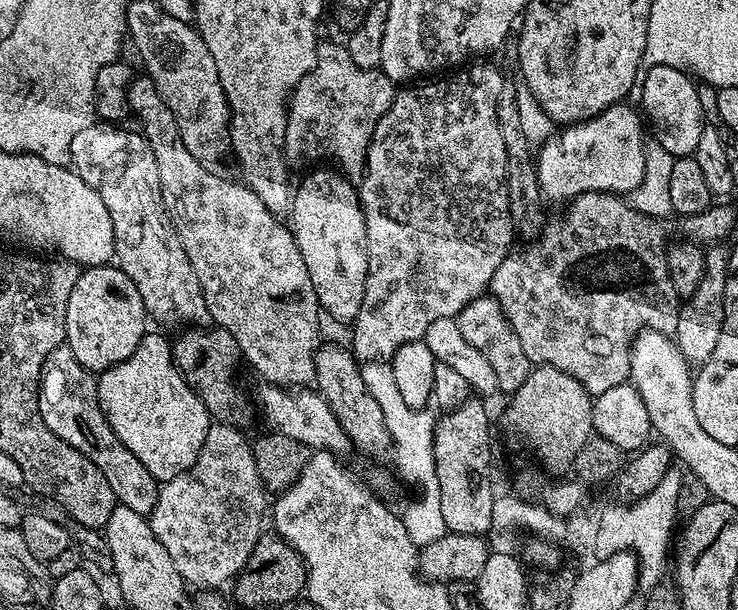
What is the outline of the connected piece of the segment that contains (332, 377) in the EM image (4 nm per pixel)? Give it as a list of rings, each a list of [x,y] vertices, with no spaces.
[[[321,343],[314,356],[315,387],[330,406],[330,410],[334,410],[353,449],[357,448],[368,456],[384,456],[387,452],[389,455],[392,435],[386,426],[384,411],[382,406],[378,406],[374,394],[370,394],[364,381],[365,373],[360,372],[360,369],[361,365],[347,347],[339,348],[336,344]]]

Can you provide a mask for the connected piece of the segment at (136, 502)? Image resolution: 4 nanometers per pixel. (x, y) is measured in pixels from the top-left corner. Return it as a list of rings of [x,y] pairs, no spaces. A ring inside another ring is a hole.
[[[61,346],[48,356],[44,363],[44,370],[40,378],[40,395],[36,398],[36,405],[44,426],[53,432],[62,442],[74,446],[87,460],[94,462],[98,470],[102,470],[102,478],[110,486],[119,503],[125,504],[130,510],[148,516],[156,505],[160,493],[160,484],[122,446],[118,434],[110,426],[100,408],[100,399],[96,389],[97,377],[83,368],[74,358],[74,354],[66,346]]]

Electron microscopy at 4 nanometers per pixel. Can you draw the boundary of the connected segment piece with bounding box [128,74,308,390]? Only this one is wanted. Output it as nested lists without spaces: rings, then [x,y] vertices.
[[[137,75],[128,85],[128,110],[133,117],[136,115],[148,139],[147,151],[158,166],[160,200],[168,212],[173,230],[182,242],[182,250],[186,250],[186,258],[190,258],[190,266],[194,266],[211,323],[234,336],[241,357],[264,382],[289,390],[307,389],[304,383],[304,336],[300,336],[300,332],[292,332],[292,328],[284,328],[284,332],[280,332],[280,300],[300,300],[302,254],[291,227],[281,217],[266,210],[266,202],[262,202],[262,198],[258,198],[258,194],[254,194],[247,184],[235,184],[224,176],[215,176],[211,167],[196,161],[194,154],[190,154],[182,142],[174,114],[148,75]]]

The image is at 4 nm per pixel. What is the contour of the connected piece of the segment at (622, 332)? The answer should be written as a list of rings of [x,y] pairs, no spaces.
[[[583,192],[580,196],[571,197],[572,209],[561,218],[560,224],[549,223],[539,239],[525,243],[521,252],[509,251],[508,257],[494,270],[494,278],[490,285],[490,295],[501,304],[506,318],[512,323],[513,330],[522,342],[522,350],[526,350],[526,358],[532,360],[533,365],[549,364],[578,378],[582,386],[593,398],[606,394],[613,386],[629,383],[632,371],[630,358],[632,357],[632,341],[637,334],[646,328],[653,328],[659,332],[675,333],[680,317],[682,298],[674,290],[674,282],[670,278],[668,269],[668,248],[664,244],[664,228],[659,224],[656,216],[647,216],[632,207],[627,199],[611,192]]]

